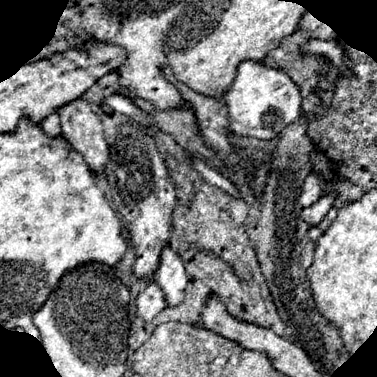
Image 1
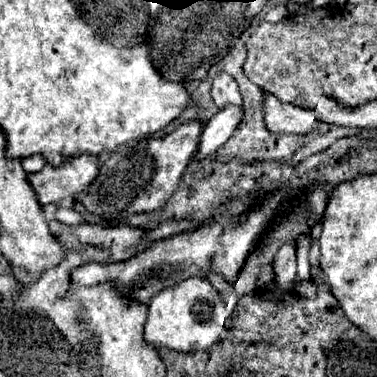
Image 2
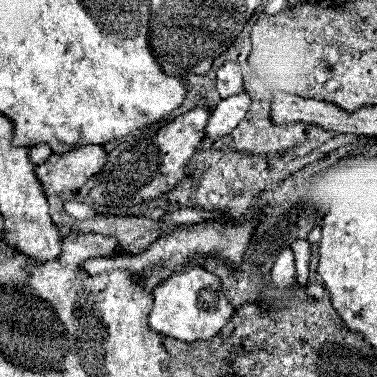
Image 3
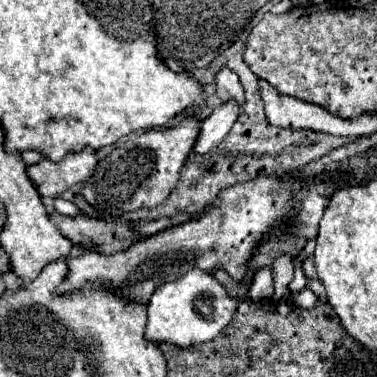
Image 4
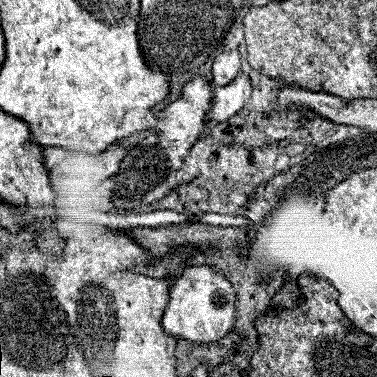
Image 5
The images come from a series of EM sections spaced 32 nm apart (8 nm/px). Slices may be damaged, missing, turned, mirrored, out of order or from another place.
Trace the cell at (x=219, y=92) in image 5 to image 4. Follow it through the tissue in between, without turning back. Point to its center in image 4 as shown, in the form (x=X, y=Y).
(x=215, y=128)

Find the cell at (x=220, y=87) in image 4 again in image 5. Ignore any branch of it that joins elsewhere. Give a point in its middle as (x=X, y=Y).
(x=225, y=68)

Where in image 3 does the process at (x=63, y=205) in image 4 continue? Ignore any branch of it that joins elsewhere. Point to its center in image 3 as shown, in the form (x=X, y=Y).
(x=77, y=211)

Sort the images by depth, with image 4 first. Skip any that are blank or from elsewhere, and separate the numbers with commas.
4, 2, 3, 1, 5

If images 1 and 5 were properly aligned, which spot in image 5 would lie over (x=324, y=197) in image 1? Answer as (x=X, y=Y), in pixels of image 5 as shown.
(x=308, y=274)

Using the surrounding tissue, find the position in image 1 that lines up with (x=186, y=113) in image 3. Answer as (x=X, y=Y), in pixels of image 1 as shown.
(x=138, y=246)

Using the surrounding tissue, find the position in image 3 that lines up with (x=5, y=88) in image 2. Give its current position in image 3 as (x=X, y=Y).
(x=8, y=80)

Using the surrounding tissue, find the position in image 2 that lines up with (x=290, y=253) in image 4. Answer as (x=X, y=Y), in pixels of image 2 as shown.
(x=293, y=245)

